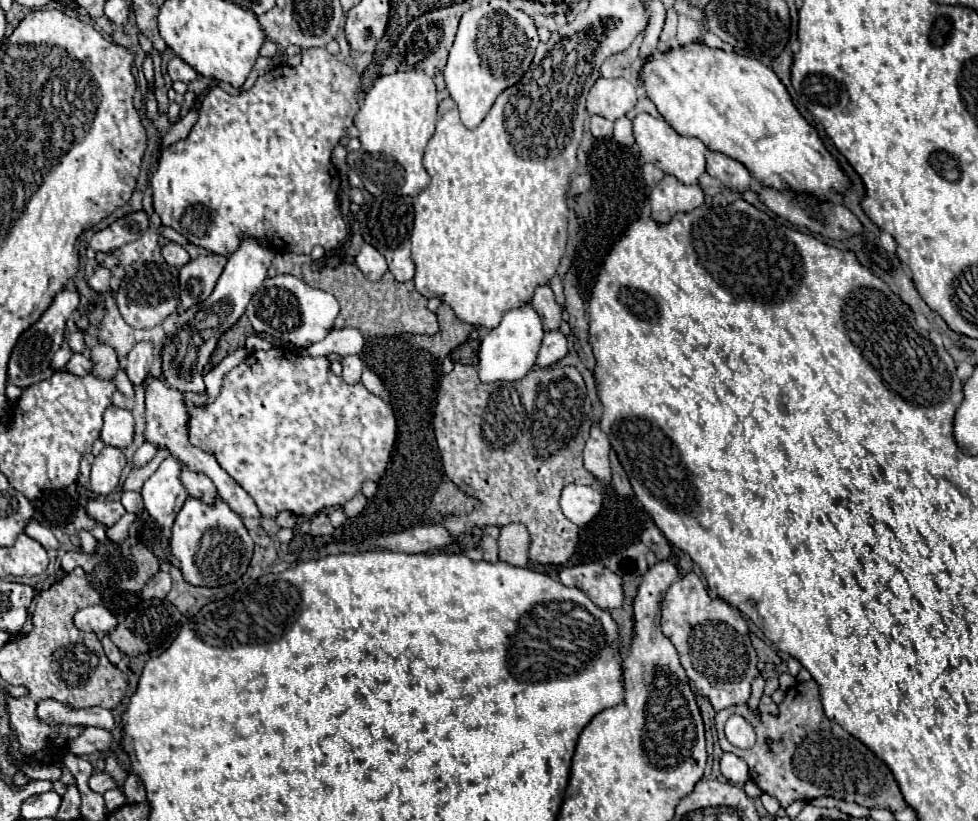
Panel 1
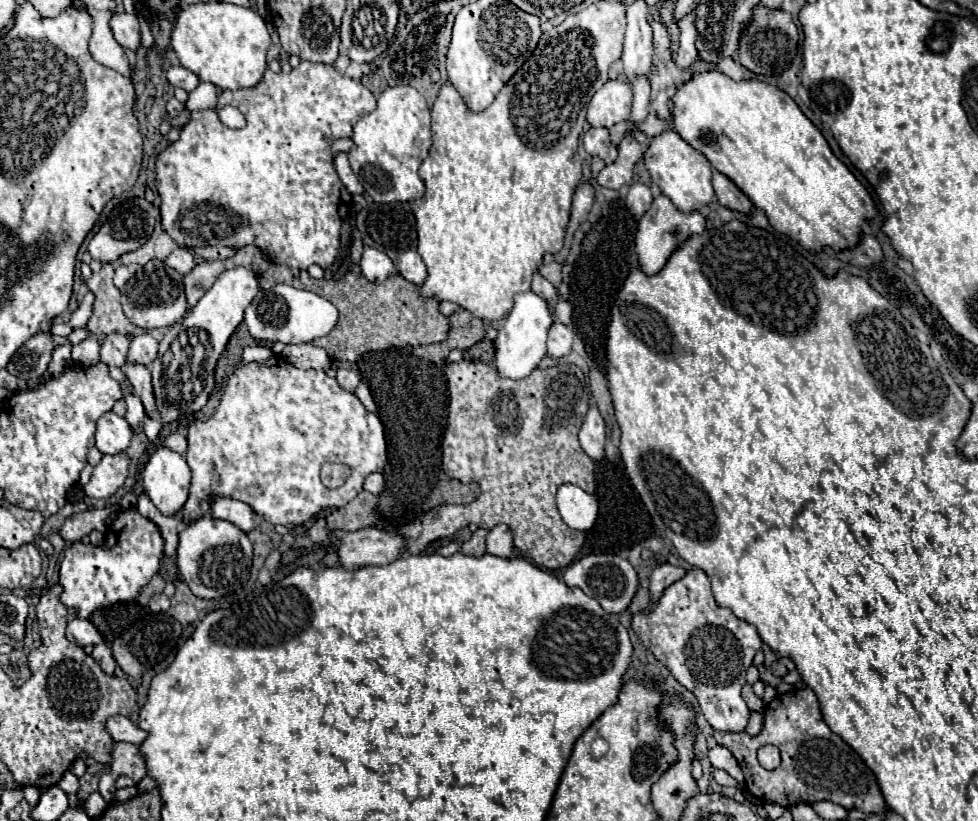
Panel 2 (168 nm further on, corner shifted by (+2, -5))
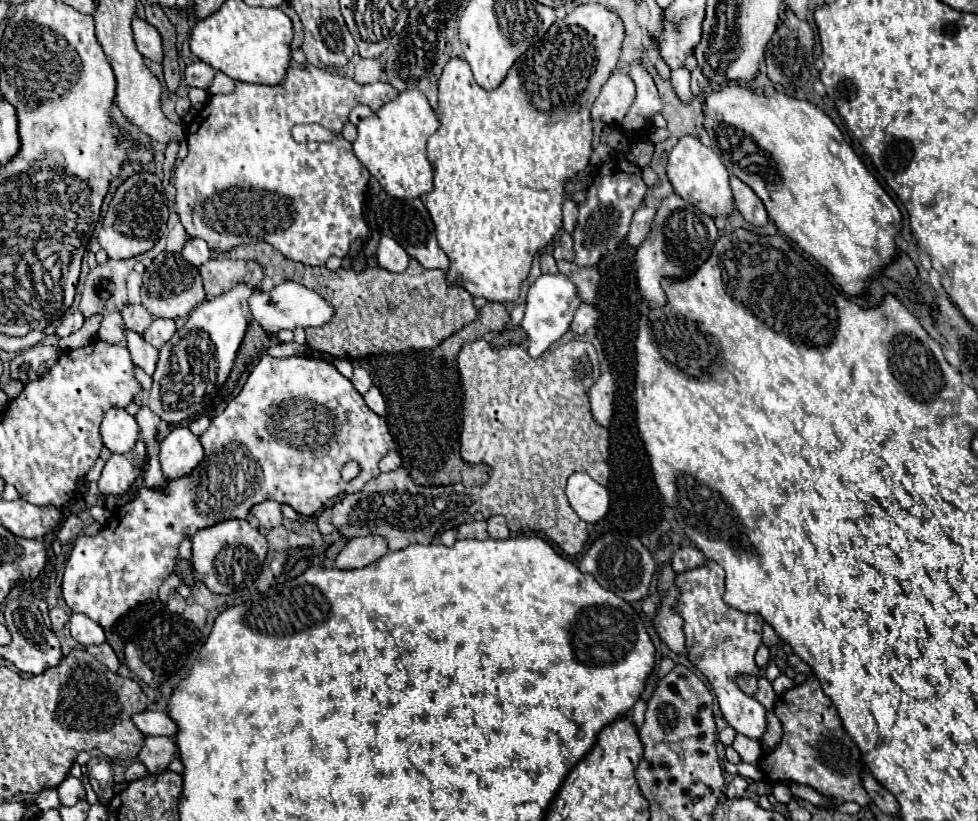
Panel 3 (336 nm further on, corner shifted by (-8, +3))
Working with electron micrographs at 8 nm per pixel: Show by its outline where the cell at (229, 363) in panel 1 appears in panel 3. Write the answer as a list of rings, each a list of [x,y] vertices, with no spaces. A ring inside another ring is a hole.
[[[126,332],[126,340],[128,340],[128,350],[132,354],[132,362],[140,366],[148,376],[152,376],[158,364],[158,350],[148,342],[144,342],[144,338],[136,332]]]

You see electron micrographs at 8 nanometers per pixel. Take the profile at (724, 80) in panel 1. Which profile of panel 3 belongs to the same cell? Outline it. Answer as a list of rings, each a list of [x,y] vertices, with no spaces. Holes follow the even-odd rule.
[[[728,82],[722,90],[712,90],[706,96],[704,130],[712,140],[710,148],[718,152],[730,174],[738,176],[758,194],[776,228],[814,256],[844,292],[858,296],[864,290],[864,280],[894,258],[894,236],[900,232],[902,214],[856,152],[844,142],[838,126],[818,106],[784,92],[758,96],[738,82]]]

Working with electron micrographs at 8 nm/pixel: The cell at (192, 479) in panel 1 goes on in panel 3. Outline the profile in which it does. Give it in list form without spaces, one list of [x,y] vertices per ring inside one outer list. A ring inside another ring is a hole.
[[[264,500],[260,504],[254,504],[254,508],[250,510],[250,518],[258,520],[258,526],[262,528],[276,528],[282,524],[280,504],[274,500]]]

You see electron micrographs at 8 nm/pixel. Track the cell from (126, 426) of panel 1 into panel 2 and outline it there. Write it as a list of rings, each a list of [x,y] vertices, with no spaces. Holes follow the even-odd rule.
[[[106,412],[104,416],[98,418],[96,424],[96,448],[102,454],[120,454],[130,446],[132,430],[128,422],[114,412]]]

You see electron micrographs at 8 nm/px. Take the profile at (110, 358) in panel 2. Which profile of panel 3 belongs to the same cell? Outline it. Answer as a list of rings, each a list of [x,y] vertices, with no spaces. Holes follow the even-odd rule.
[[[130,304],[130,306],[122,308],[120,314],[122,314],[124,330],[132,330],[132,332],[138,332],[138,334],[142,334],[154,320],[140,304]]]

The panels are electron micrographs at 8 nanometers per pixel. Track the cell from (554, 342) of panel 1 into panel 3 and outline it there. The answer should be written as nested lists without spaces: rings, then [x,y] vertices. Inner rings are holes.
[[[582,304],[582,306],[576,310],[576,314],[574,314],[574,320],[572,320],[572,324],[570,324],[570,332],[582,336],[582,334],[586,334],[586,332],[596,324],[596,320],[598,320],[598,312],[594,310],[594,306]]]

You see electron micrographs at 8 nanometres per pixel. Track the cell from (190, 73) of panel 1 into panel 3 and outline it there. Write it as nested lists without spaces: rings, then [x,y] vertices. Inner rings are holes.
[[[192,62],[190,66],[186,66],[184,70],[184,78],[186,78],[186,84],[188,86],[196,86],[196,88],[208,88],[212,84],[212,78],[214,78],[214,68],[208,66],[206,62]]]

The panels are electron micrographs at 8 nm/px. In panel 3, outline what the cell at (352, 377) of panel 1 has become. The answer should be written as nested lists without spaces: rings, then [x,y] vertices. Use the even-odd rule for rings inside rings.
[[[354,366],[354,376],[352,376],[352,384],[354,384],[354,388],[360,392],[360,394],[364,394],[370,386],[372,386],[372,380],[370,380],[370,374],[362,368],[362,366]]]

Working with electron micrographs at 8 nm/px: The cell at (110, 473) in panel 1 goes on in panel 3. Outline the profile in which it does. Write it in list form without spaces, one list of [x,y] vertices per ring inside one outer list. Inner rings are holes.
[[[138,442],[128,454],[112,454],[102,470],[98,488],[102,494],[124,494],[142,470],[144,446]]]

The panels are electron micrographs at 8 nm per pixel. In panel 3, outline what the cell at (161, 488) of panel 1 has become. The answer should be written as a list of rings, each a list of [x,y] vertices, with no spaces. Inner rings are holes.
[[[184,426],[170,430],[160,444],[160,466],[166,480],[188,476],[204,458],[200,440]]]

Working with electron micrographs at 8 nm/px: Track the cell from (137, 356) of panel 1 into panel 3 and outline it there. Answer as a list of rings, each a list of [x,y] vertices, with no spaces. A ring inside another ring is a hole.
[[[156,318],[148,330],[144,332],[144,340],[148,344],[152,344],[154,348],[162,348],[170,338],[172,334],[176,332],[176,326],[174,326],[174,320],[164,320],[164,318]]]

